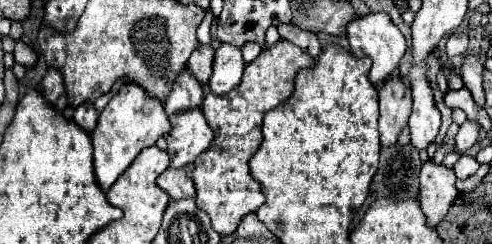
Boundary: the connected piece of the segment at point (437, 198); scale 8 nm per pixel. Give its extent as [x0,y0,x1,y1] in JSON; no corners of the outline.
[420,160,458,228]

